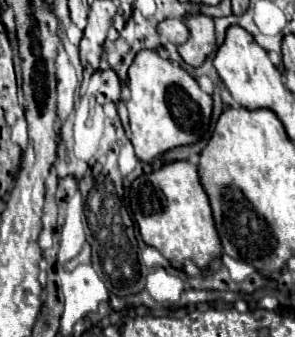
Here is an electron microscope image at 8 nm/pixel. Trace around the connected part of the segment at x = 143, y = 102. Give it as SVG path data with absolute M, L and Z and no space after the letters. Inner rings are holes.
M142 49L136 53L128 69L128 87L130 99L126 107L130 113L130 141L140 161L150 163L172 147L196 143L204 131L208 131L212 97L198 87L196 79L190 77L186 69L174 65L170 59L162 59L156 51Z

